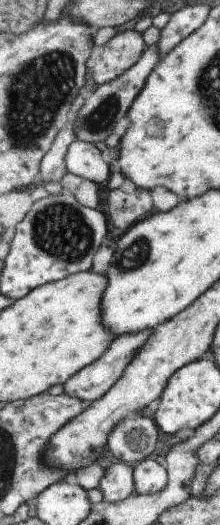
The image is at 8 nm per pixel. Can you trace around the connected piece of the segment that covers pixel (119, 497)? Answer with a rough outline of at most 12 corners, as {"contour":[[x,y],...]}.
{"contour":[[117,462],[106,469],[100,492],[109,504],[136,493],[134,467]]}

